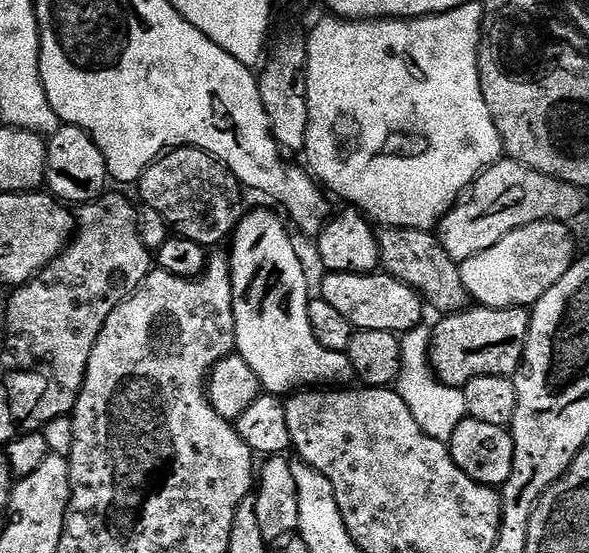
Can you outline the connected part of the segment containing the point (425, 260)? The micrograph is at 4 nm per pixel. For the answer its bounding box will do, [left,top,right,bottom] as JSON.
[376,227,470,316]

